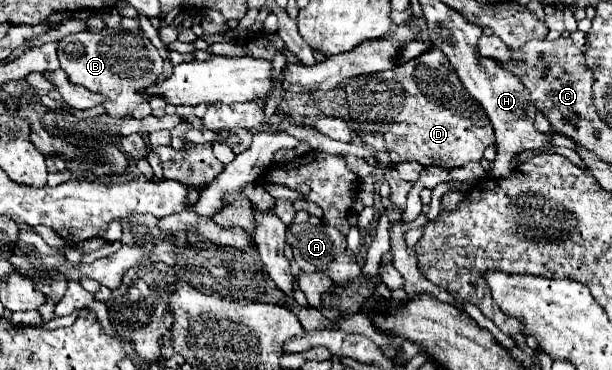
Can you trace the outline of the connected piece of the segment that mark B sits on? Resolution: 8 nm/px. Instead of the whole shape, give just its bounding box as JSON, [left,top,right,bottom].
[57,28,163,118]

